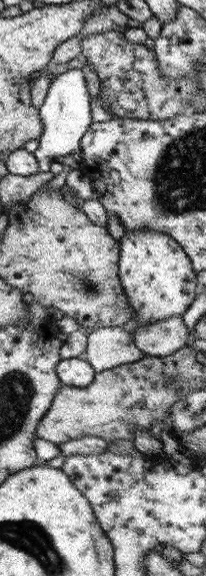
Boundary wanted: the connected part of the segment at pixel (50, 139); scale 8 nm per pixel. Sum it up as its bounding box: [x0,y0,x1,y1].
[34,69,91,173]

